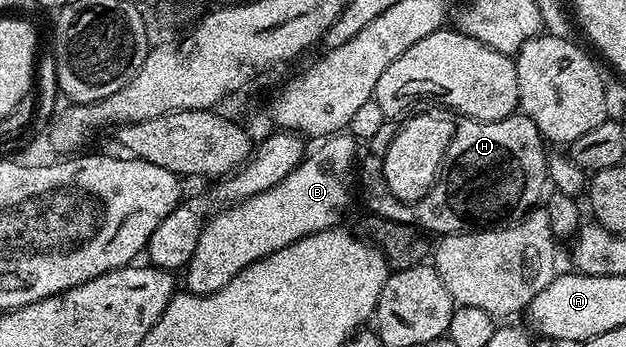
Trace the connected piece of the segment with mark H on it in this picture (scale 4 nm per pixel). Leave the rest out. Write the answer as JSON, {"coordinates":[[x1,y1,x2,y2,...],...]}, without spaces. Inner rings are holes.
{"coordinates":[[514,114,502,120,471,120,462,119,456,125,454,136,446,148,445,158,437,180,421,200,413,203,390,202,385,204,387,191,384,180,384,156,396,135,398,125,387,122,379,126,375,138,367,141,366,150,359,160,359,192,366,196,365,204,370,213,377,213,383,218,395,222,416,225,426,233,437,232,441,236,451,236,455,232,483,232,486,228,504,228,506,224,521,219,526,212,534,207,537,199,540,201,541,187,547,184,547,147,541,131,524,114]]}

